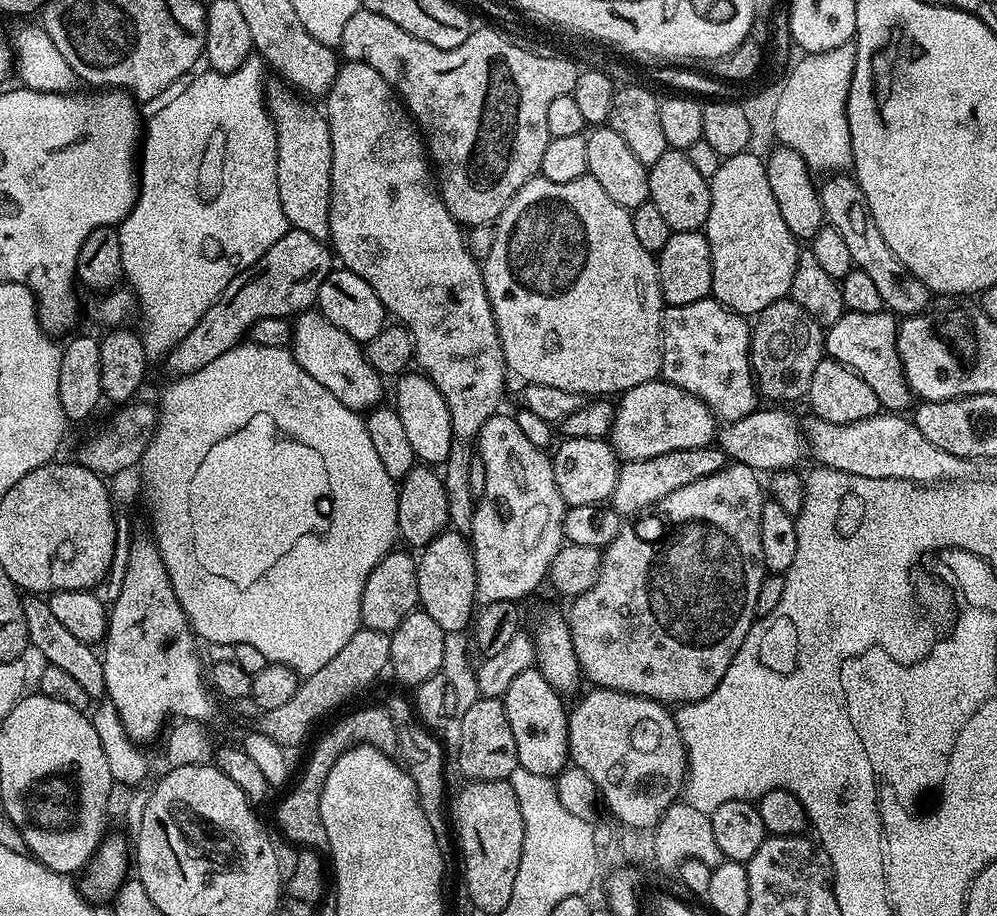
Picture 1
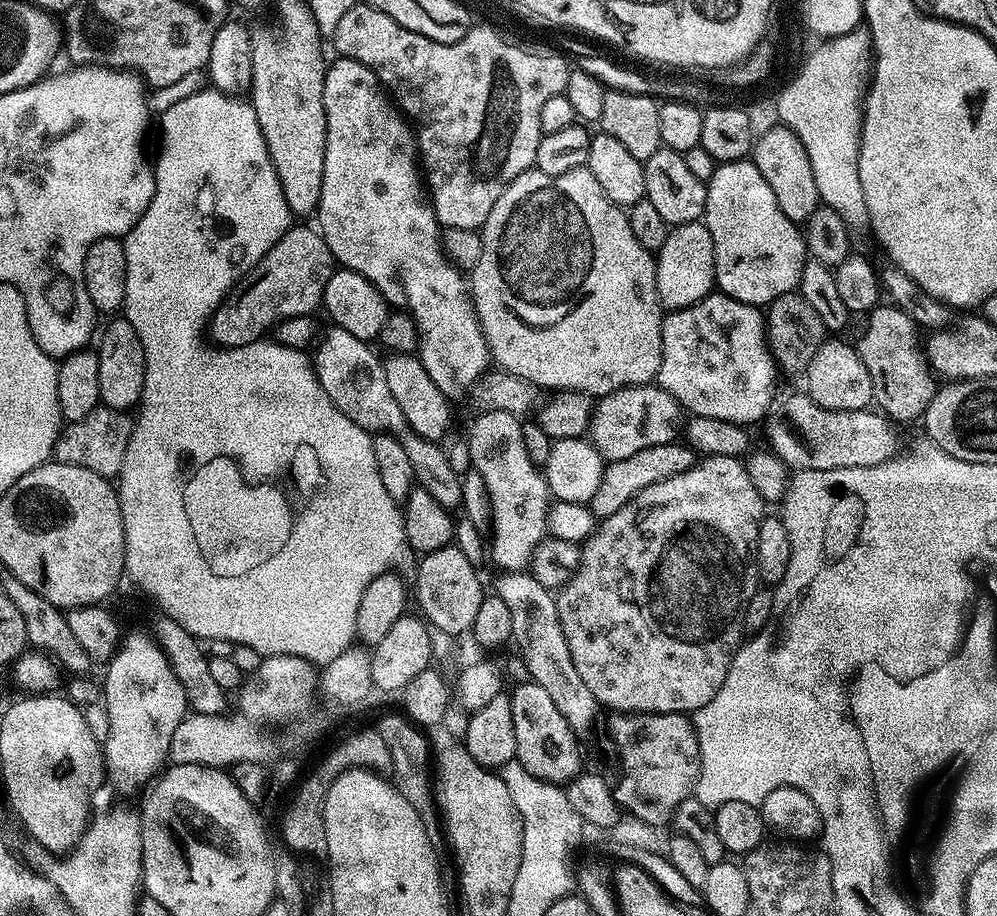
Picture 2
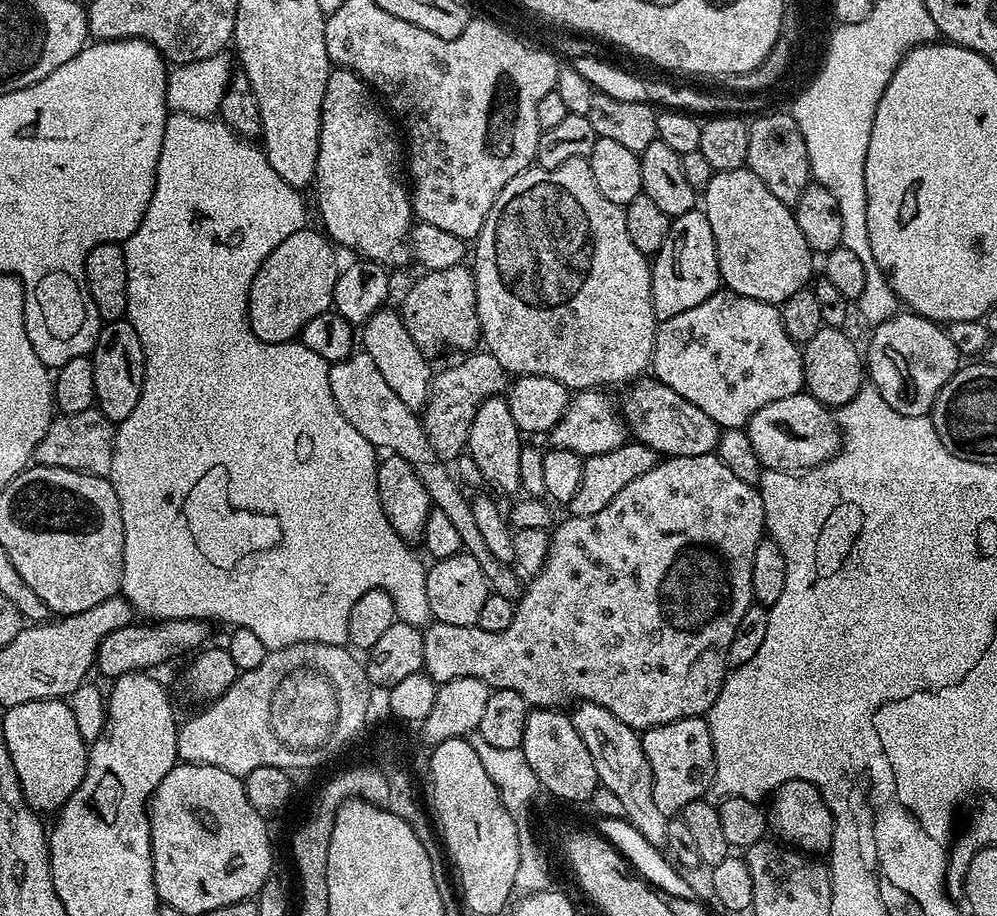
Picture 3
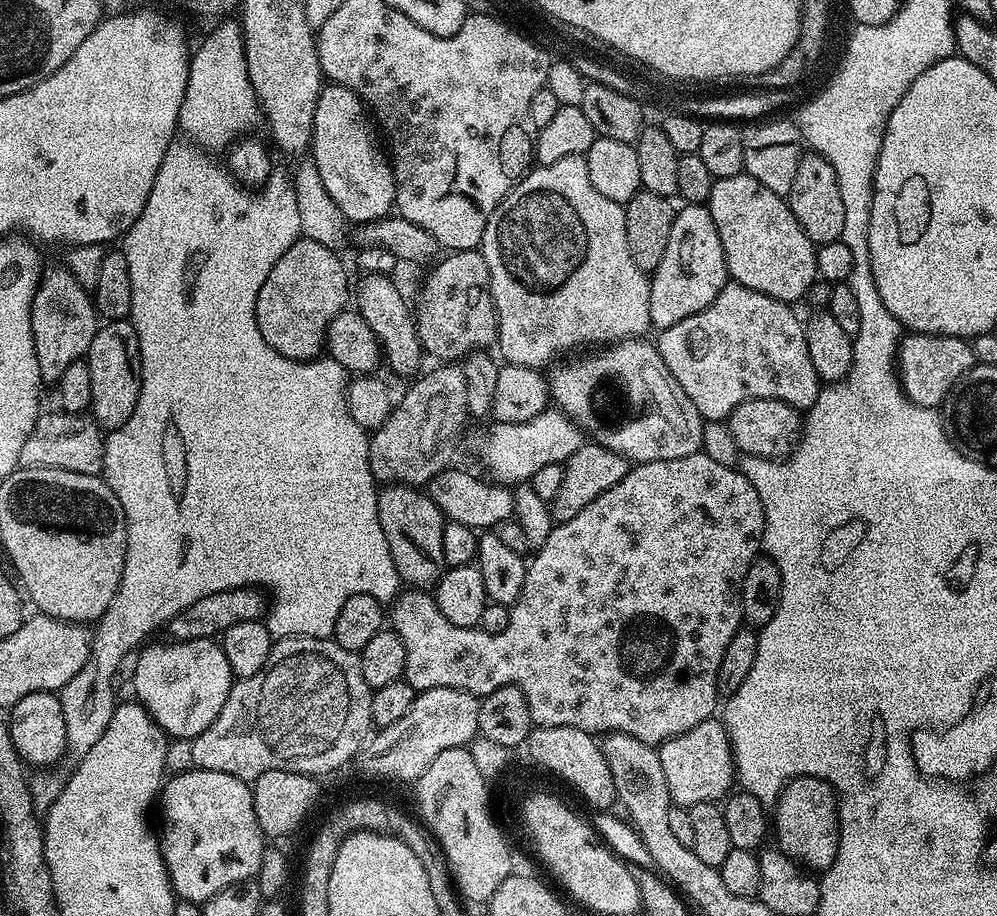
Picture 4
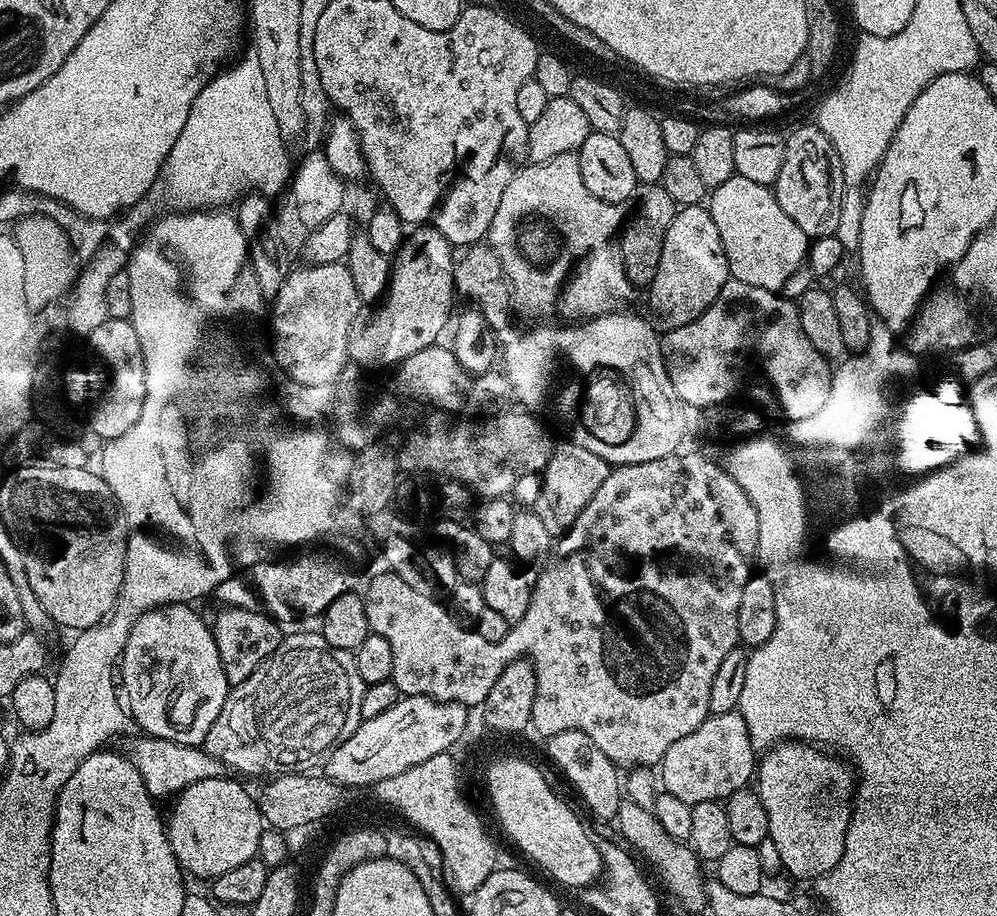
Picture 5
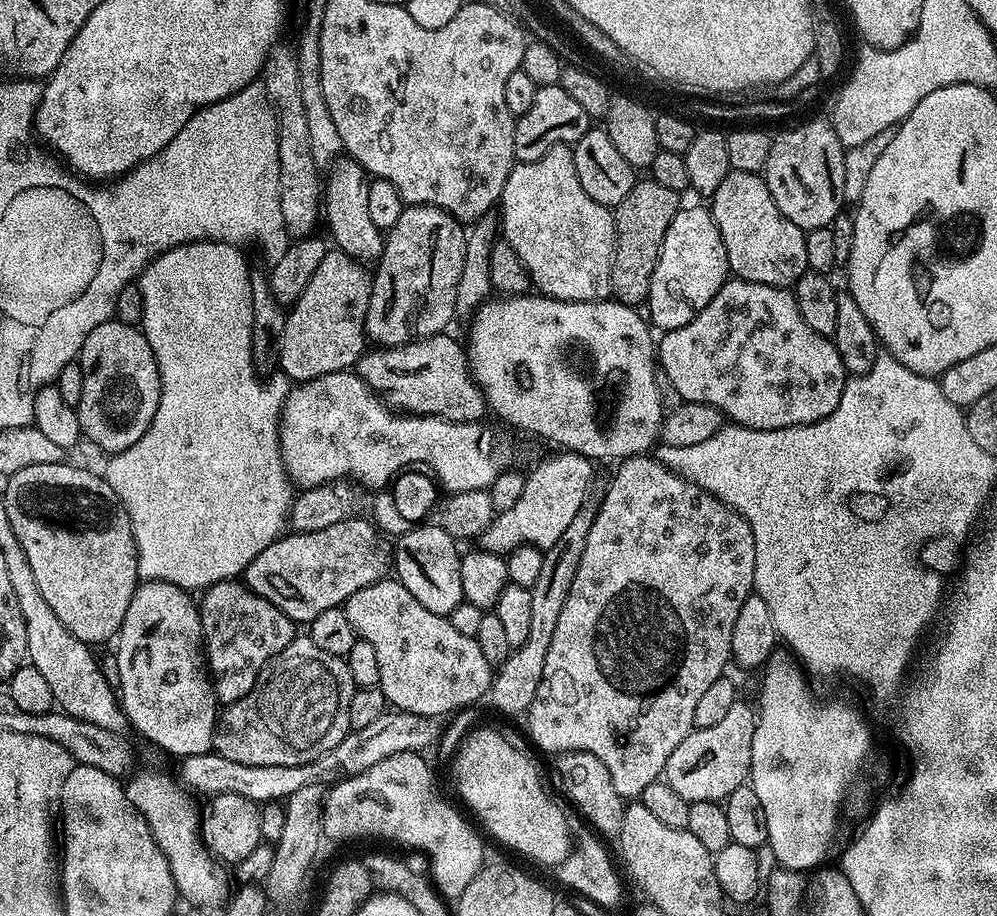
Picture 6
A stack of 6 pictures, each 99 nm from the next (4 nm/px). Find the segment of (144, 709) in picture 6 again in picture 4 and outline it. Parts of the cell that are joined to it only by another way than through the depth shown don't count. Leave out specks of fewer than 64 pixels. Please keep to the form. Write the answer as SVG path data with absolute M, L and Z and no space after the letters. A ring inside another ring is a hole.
M212 638L177 640L168 642L165 648L151 644L139 649L140 657L137 658L136 669L132 672L132 688L136 691L135 699L144 705L147 712L156 719L156 725L163 728L169 737L181 736L184 742L191 742L195 736L205 732L210 722L218 718L222 706L226 706L226 698L234 683L230 662L226 662L223 647Z

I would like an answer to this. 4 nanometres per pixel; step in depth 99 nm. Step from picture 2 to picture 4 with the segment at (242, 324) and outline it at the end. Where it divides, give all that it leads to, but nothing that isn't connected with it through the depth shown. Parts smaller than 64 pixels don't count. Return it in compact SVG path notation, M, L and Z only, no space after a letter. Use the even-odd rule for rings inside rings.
M298 239L266 274L262 290L258 290L256 321L262 338L291 360L314 360L325 351L326 333L330 322L345 311L350 300L348 272L335 251L318 242Z

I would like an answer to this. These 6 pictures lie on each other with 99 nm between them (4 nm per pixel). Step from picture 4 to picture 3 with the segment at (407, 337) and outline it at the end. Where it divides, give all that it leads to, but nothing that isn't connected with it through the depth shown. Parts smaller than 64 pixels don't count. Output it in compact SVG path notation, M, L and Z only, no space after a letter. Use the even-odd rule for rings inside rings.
M385 306L378 309L370 319L362 325L364 332L364 344L362 350L370 354L370 359L374 366L378 366L378 371L382 373L382 378L398 394L402 402L413 410L423 409L428 403L428 391L432 389L432 378L434 368L431 368L429 357L418 350L414 338L410 338L410 333L406 331L406 322L402 322L399 311L395 307Z

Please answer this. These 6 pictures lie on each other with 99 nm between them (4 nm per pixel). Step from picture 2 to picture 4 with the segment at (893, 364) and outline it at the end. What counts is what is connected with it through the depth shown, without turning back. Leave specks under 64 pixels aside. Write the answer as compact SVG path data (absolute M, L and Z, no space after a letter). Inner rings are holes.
M914 332L905 335L896 349L896 367L904 395L918 406L939 409L950 390L978 361L971 343L962 336L935 336Z

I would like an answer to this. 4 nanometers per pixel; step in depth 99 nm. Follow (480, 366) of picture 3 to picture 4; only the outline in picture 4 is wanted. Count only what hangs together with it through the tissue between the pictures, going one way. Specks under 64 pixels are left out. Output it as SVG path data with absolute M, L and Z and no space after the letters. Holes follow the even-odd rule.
M444 362L432 366L428 373L417 375L412 384L404 392L404 397L395 401L394 407L388 414L386 422L371 433L368 441L368 457L372 477L381 485L410 484L413 486L427 485L439 472L445 472L453 467L456 456L456 443L464 432L464 423L469 423L468 387L464 377L463 367L452 362Z

